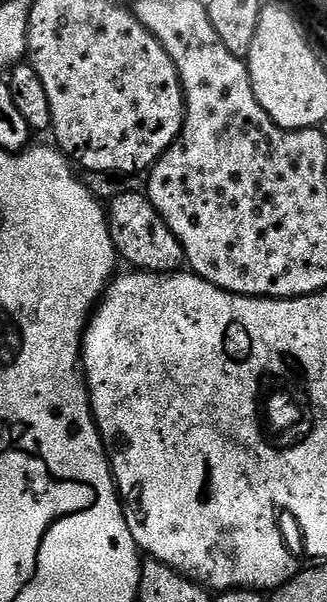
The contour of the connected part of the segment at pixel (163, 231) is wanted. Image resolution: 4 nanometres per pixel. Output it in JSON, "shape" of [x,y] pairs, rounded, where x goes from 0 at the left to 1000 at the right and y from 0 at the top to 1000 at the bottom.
{"shape":[[[367,316],[367,324],[352,324],[339,331],[339,344],[324,346],[327,372],[346,394],[346,407],[361,429],[376,430],[404,445],[431,450],[541,450],[563,442],[566,432],[554,400],[529,394],[517,374],[468,347],[468,341],[453,334],[437,317]]]}

